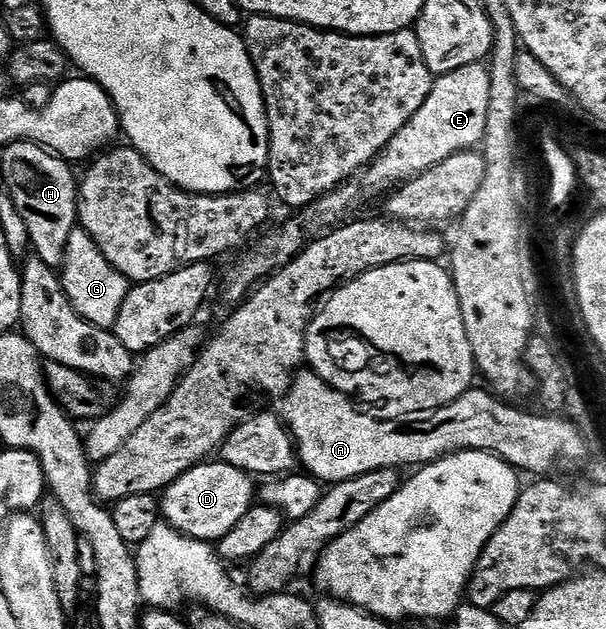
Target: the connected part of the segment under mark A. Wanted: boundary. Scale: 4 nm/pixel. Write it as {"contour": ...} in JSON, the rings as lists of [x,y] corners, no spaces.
{"contour":[[[305,367],[293,378],[280,402],[279,416],[293,436],[300,468],[321,483],[355,479],[380,469],[401,471],[404,465],[429,465],[440,457],[466,449],[494,453],[522,474],[537,473],[533,475],[556,474],[553,473],[556,469],[577,465],[588,455],[586,434],[564,415],[540,417],[537,413],[524,413],[488,388],[477,388],[469,388],[450,405],[430,413],[412,419],[382,421],[362,411],[344,393],[332,389],[322,377]]]}

